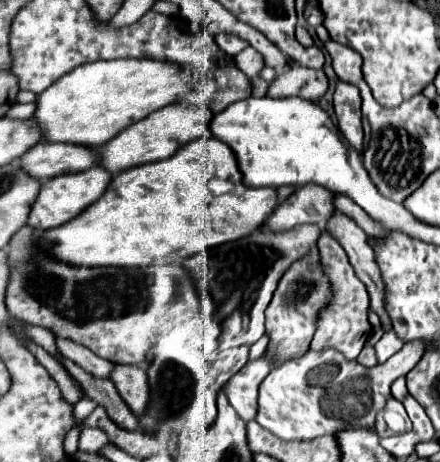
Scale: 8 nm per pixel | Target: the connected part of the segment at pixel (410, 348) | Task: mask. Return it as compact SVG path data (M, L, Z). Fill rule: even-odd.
M408 342L384 364L366 368L348 360L336 348L308 350L304 356L274 368L260 386L256 422L280 440L312 440L348 428L372 428L376 414L392 396L390 386L396 378L406 376L422 356L422 342Z

